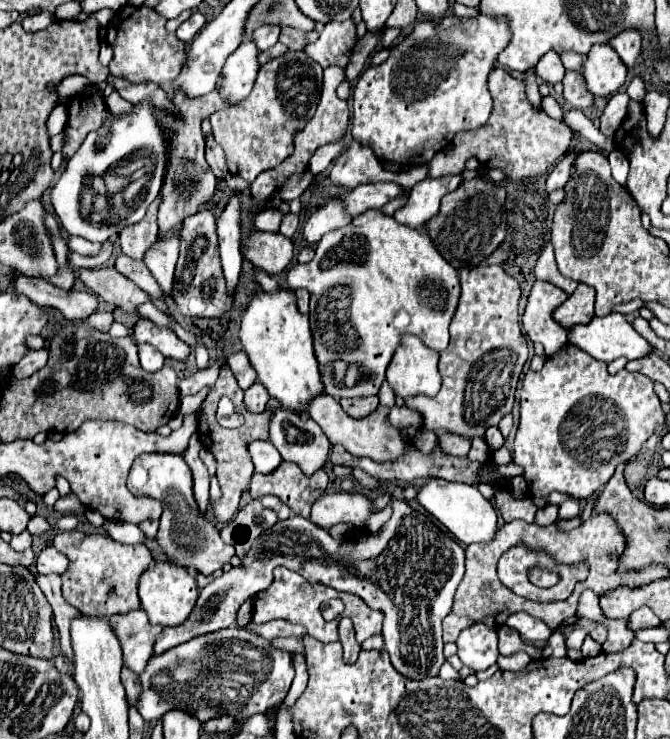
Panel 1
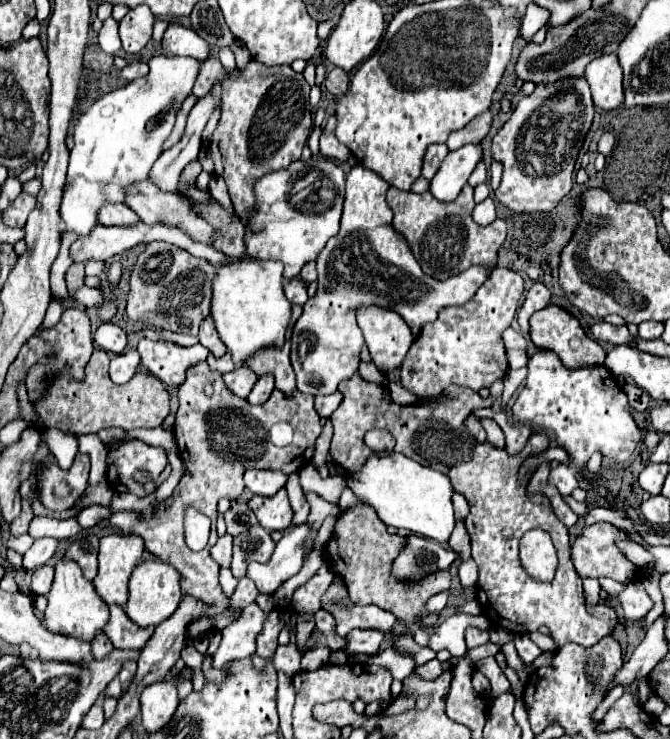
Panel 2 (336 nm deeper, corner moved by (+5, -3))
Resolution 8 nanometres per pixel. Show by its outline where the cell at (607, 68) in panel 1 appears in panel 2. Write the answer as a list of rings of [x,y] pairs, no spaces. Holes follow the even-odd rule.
[[[602,55],[598,59],[594,59],[588,67],[586,67],[586,81],[592,89],[592,99],[594,105],[598,109],[604,111],[612,111],[616,109],[622,101],[624,101],[624,89],[622,89],[622,67],[618,65],[618,55]]]

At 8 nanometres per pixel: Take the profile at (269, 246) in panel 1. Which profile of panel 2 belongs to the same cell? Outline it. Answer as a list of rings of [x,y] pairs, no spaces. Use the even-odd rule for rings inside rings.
[[[148,179],[128,187],[126,205],[132,211],[136,211],[138,217],[148,225],[158,225],[158,223],[170,225],[170,227],[184,231],[192,241],[200,241],[200,243],[208,243],[208,245],[210,245],[210,237],[214,237],[214,229],[210,229],[210,225],[206,225],[206,221],[202,221],[202,217],[198,217],[198,213],[194,213],[194,203],[188,197],[180,195],[178,191],[162,193],[162,189],[158,189],[158,185],[154,185]]]

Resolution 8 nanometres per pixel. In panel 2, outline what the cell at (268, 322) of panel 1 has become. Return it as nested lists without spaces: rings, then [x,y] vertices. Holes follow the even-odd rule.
[[[236,261],[218,267],[214,279],[214,297],[210,313],[214,317],[218,335],[226,343],[236,365],[246,365],[254,353],[274,347],[282,349],[286,343],[286,327],[290,323],[292,305],[284,297],[282,263],[278,261]]]

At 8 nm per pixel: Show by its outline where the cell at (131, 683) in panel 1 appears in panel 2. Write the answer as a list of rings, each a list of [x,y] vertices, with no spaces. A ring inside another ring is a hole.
[[[100,633],[94,641],[92,641],[92,653],[96,659],[102,659],[106,655],[110,655],[114,651],[114,645],[110,645],[108,637],[104,633]]]

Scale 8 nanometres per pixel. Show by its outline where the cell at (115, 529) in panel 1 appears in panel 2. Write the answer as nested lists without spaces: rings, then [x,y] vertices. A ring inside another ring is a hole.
[[[50,537],[36,539],[34,545],[28,549],[28,553],[24,553],[22,567],[28,569],[28,571],[34,571],[34,569],[42,567],[46,561],[52,559],[52,555],[58,549],[58,543],[60,543],[60,539],[50,539]]]

